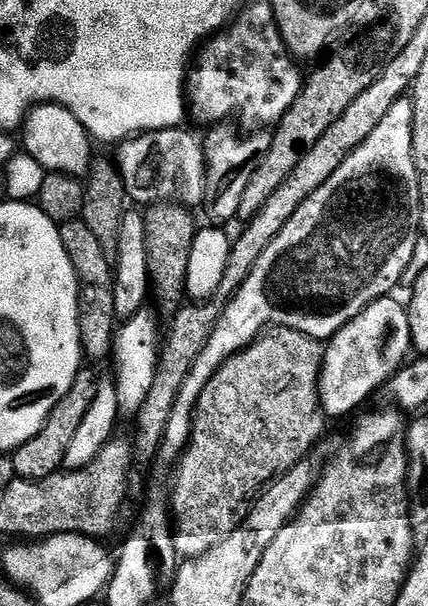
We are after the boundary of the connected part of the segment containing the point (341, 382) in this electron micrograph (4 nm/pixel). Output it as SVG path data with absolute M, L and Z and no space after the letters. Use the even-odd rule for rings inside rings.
M382 297L373 301L354 320L343 322L340 331L327 342L323 350L322 367L318 375L318 399L327 417L344 417L358 408L377 388L383 388L397 369L407 360L412 344L407 310L394 297Z

